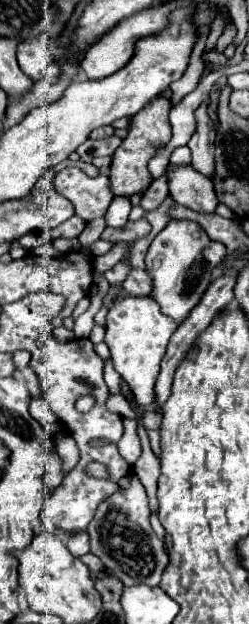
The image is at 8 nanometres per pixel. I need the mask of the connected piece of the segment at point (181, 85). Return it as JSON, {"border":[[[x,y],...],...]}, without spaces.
{"border":[[[201,28],[201,36],[199,36],[199,42],[195,44],[195,48],[193,48],[193,52],[191,52],[191,60],[189,60],[189,68],[187,68],[187,72],[183,74],[183,78],[179,78],[177,82],[173,82],[169,88],[171,88],[171,92],[173,92],[173,104],[175,102],[179,102],[183,96],[187,96],[189,92],[193,92],[195,88],[197,88],[197,84],[199,84],[199,78],[201,78],[201,74],[203,74],[203,68],[205,68],[205,62],[203,62],[203,58],[201,58],[201,54],[203,54],[203,48],[205,48],[205,38],[207,38],[207,34],[209,34],[209,28]]]}

